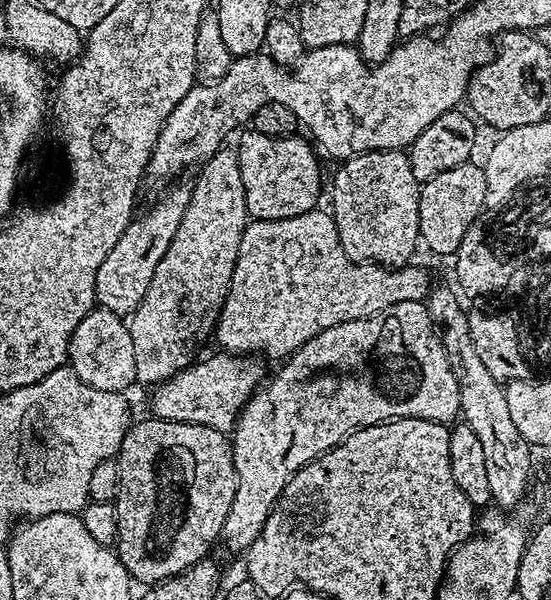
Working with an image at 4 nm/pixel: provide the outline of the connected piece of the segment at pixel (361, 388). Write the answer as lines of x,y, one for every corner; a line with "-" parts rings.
423,301
400,302
375,316
332,326
308,341
279,368
282,369
251,396
234,423
230,449
238,479
236,498
232,498
232,510
228,510
228,518
224,518
220,540
223,545
226,543
228,551
238,554
245,553
252,542
256,542
288,481
308,462
335,448
357,428
400,418
420,418
449,425
459,419
462,411
456,374
452,374
452,366
448,366
442,337

